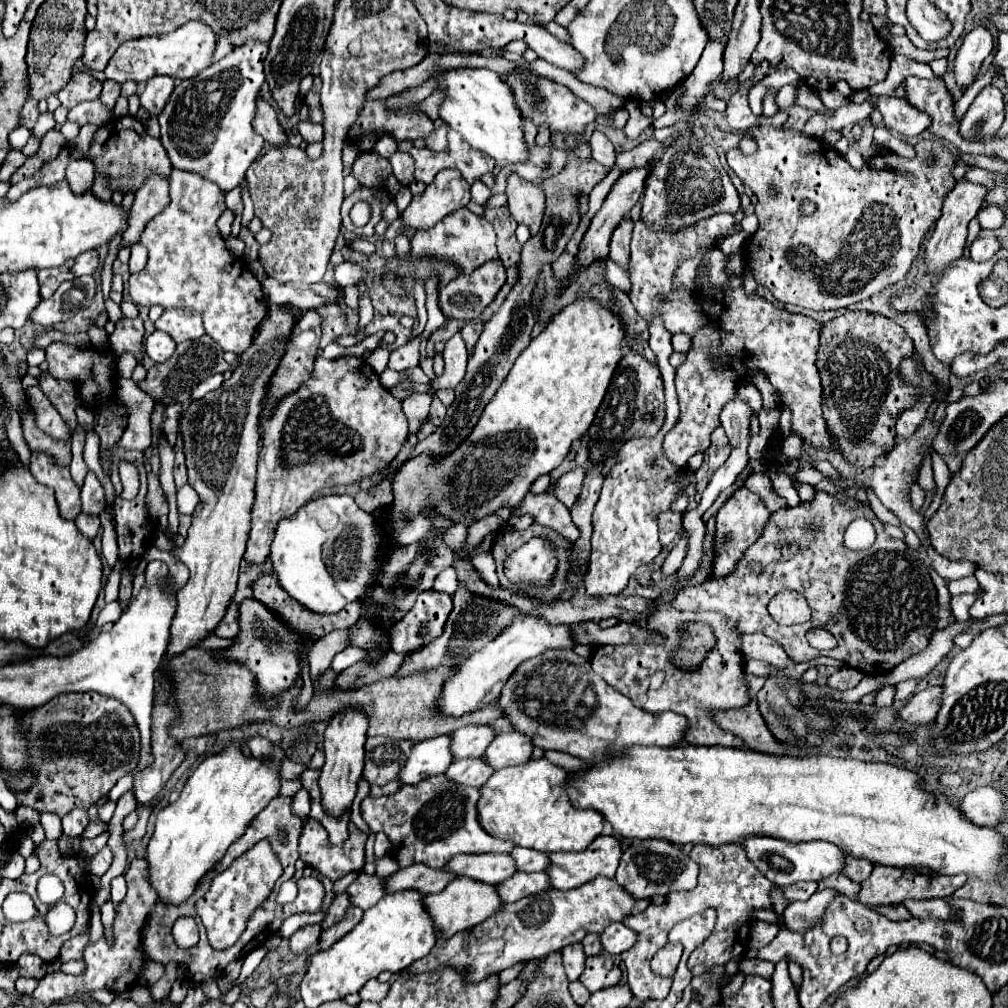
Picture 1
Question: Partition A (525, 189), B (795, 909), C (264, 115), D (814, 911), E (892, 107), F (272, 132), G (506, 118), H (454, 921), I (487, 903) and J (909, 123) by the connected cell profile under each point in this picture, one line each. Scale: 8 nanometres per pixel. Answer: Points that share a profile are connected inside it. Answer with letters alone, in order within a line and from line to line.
A
B D
C F
E J
G
H I

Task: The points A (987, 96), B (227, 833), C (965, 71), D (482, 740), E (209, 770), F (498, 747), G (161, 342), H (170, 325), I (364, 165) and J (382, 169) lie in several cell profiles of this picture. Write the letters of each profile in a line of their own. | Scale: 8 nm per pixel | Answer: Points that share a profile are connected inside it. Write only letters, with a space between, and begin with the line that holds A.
A
B E
C
D
F
G
H
I J

